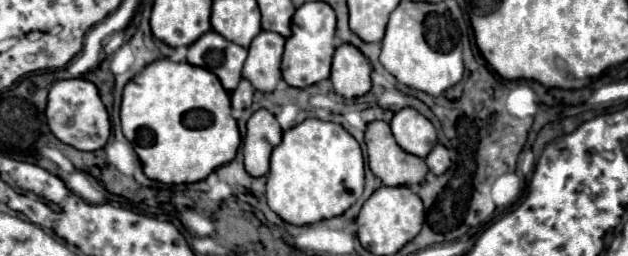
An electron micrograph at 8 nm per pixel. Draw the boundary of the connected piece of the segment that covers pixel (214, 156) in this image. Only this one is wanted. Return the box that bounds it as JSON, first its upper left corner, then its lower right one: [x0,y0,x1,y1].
[121,59,241,183]

